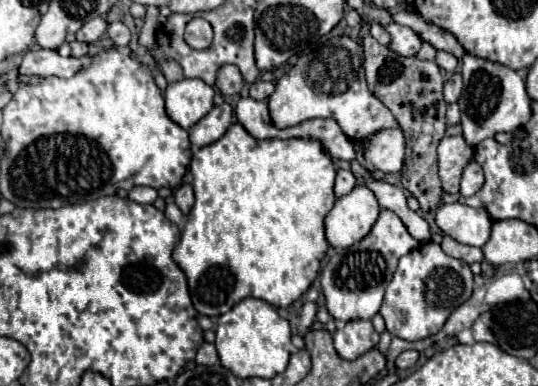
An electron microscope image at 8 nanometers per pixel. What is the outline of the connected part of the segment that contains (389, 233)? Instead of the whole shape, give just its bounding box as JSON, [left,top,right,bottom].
[320,210,420,322]

